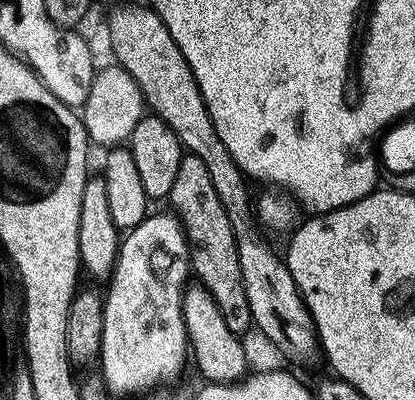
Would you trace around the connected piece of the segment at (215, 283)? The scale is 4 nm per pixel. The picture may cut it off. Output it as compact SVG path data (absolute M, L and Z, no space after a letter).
M182 155L179 174L175 174L175 186L171 186L167 200L173 203L172 211L181 221L181 229L185 231L192 271L219 306L219 314L223 314L227 330L239 338L244 337L244 332L253 324L253 315L247 302L237 239L227 218L227 210L223 210L223 202L219 202L215 186L211 186L211 174L207 174L207 166L203 166L197 156Z

